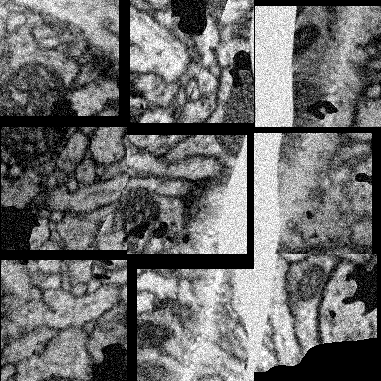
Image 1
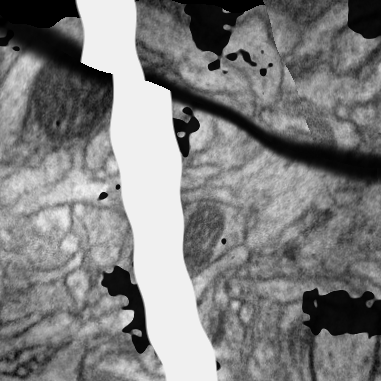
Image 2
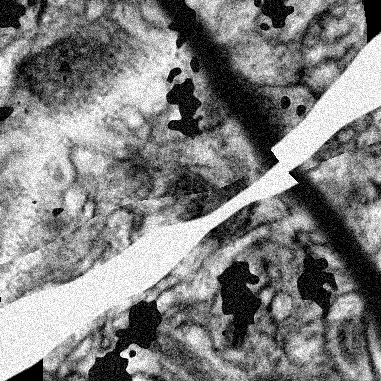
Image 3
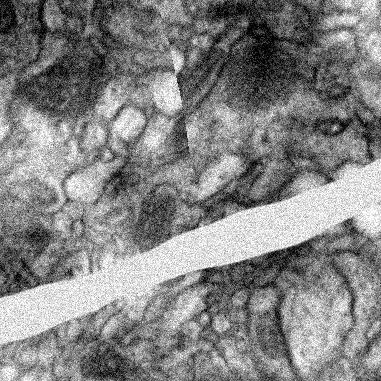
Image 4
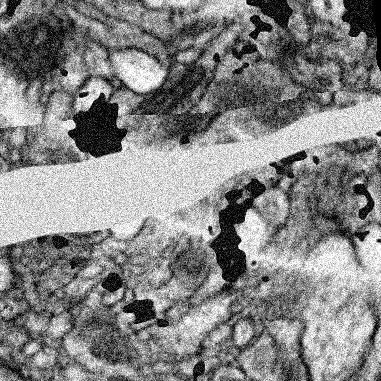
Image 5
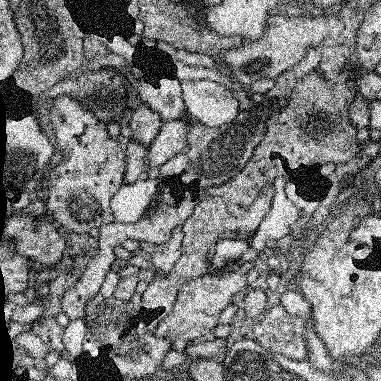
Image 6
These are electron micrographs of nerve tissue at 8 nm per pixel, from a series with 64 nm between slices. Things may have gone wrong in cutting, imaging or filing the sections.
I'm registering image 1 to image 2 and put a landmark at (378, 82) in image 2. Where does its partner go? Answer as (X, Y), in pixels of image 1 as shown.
(374, 27)

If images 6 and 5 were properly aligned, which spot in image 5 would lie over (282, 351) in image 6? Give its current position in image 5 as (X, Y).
(266, 379)

